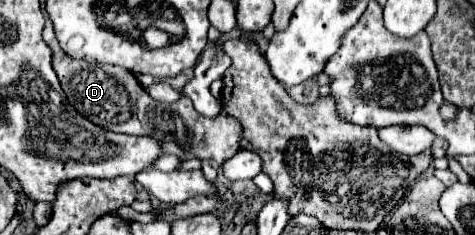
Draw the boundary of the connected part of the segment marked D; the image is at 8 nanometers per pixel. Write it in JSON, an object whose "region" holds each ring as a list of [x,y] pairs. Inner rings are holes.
{"region":[[[50,19],[46,21],[42,35],[52,49],[52,65],[70,105],[94,125],[104,125],[106,131],[114,133],[150,135],[158,141],[170,141],[170,153],[178,155],[180,159],[214,159],[218,165],[222,165],[240,149],[238,141],[242,127],[236,125],[236,119],[228,115],[216,115],[208,119],[196,113],[188,97],[182,97],[178,103],[164,105],[152,99],[128,69],[116,65],[92,65],[88,61],[68,57],[58,45]]]}

